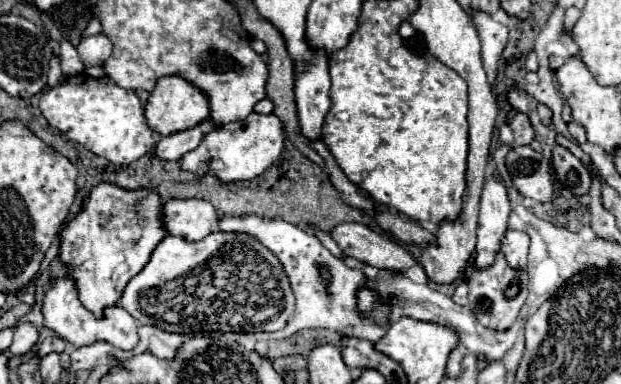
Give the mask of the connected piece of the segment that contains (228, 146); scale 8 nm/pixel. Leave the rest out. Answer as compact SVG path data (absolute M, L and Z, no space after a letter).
M251 112L245 120L225 124L217 132L209 132L205 140L181 158L181 168L197 176L215 174L221 182L241 182L253 180L265 172L281 154L285 144L285 126L275 114Z

